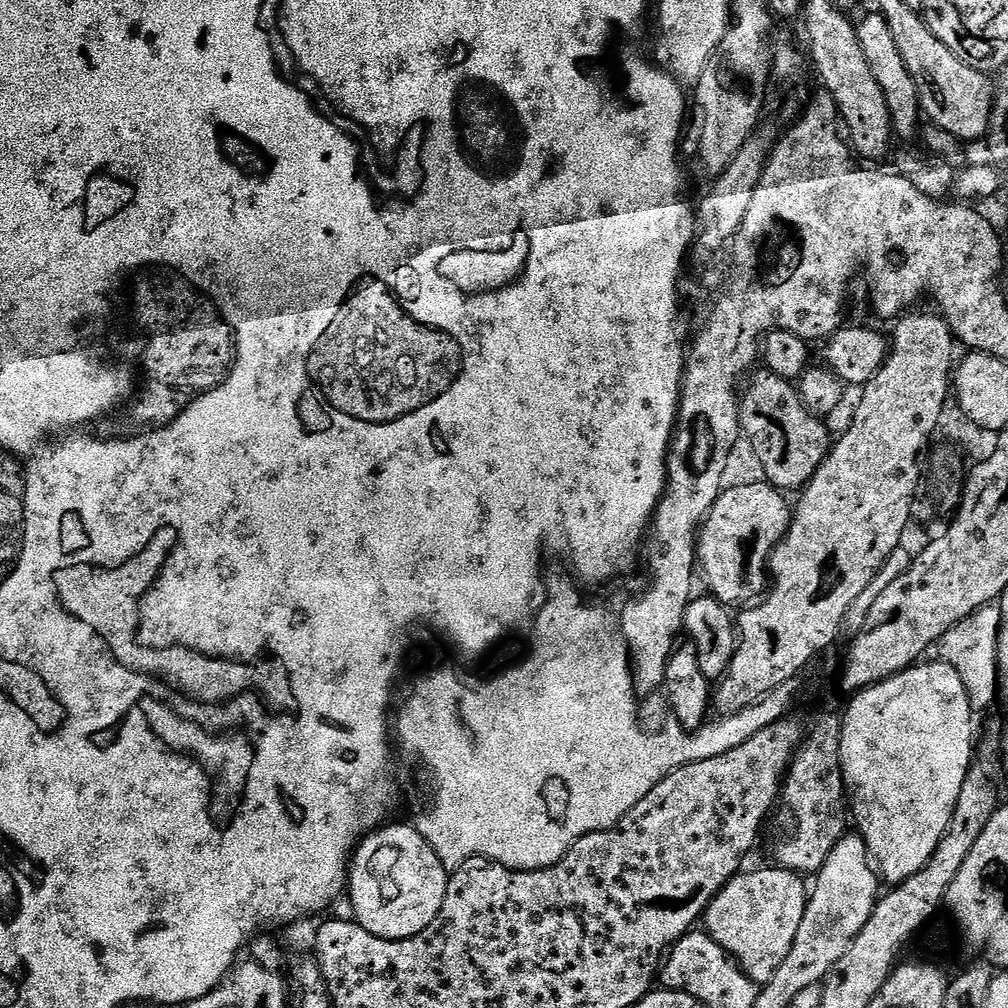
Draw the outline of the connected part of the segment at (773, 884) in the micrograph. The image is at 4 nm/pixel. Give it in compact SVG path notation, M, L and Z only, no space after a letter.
M779 866L760 868L757 872L741 871L732 877L723 889L708 903L702 924L718 946L740 965L741 970L753 981L763 986L782 966L782 958L794 946L800 916L808 904L806 884L795 872Z

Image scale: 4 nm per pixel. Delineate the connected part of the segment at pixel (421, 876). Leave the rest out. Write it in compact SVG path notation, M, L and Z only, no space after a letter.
M415 823L392 824L371 831L356 845L351 857L346 877L346 900L352 903L351 915L357 924L370 934L383 940L405 940L414 938L438 918L438 910L442 910L442 902L446 902L446 886L450 875L449 865L442 862L440 855L422 838Z

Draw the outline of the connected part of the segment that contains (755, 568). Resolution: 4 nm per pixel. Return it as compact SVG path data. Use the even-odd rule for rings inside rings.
M759 483L725 487L704 517L696 538L696 568L704 575L707 591L725 606L755 601L765 591L768 557L792 520L790 504L780 497L783 495L771 484Z

